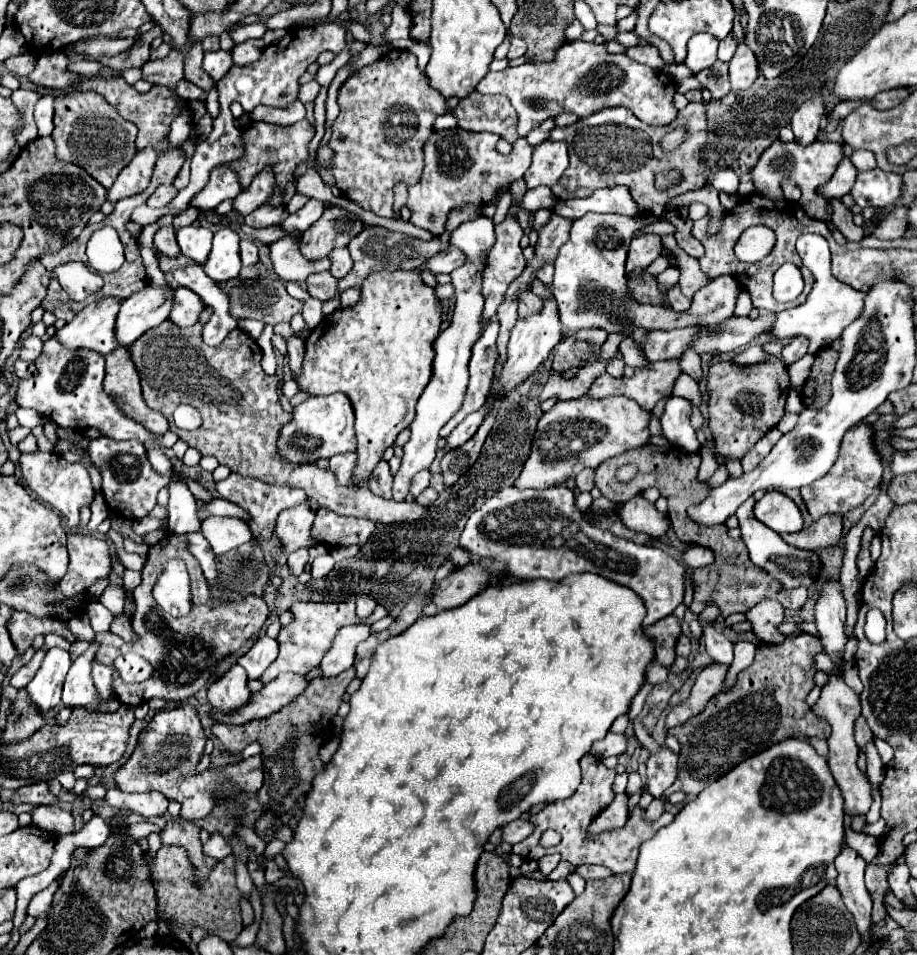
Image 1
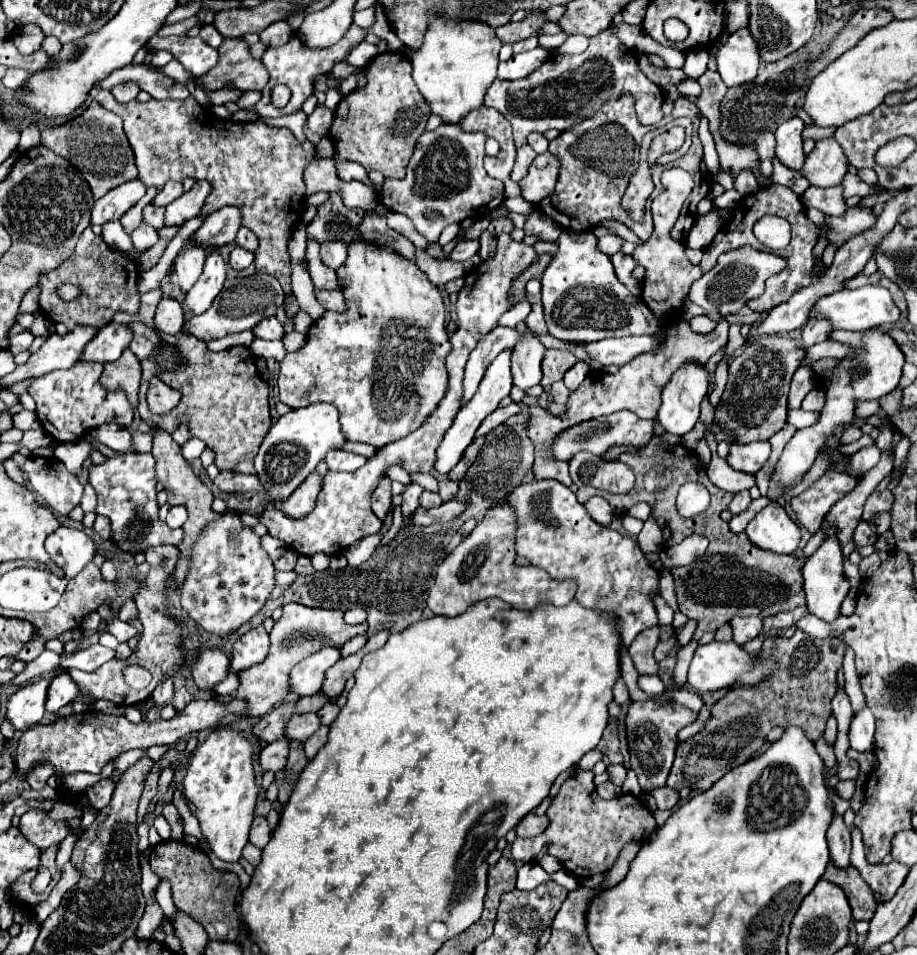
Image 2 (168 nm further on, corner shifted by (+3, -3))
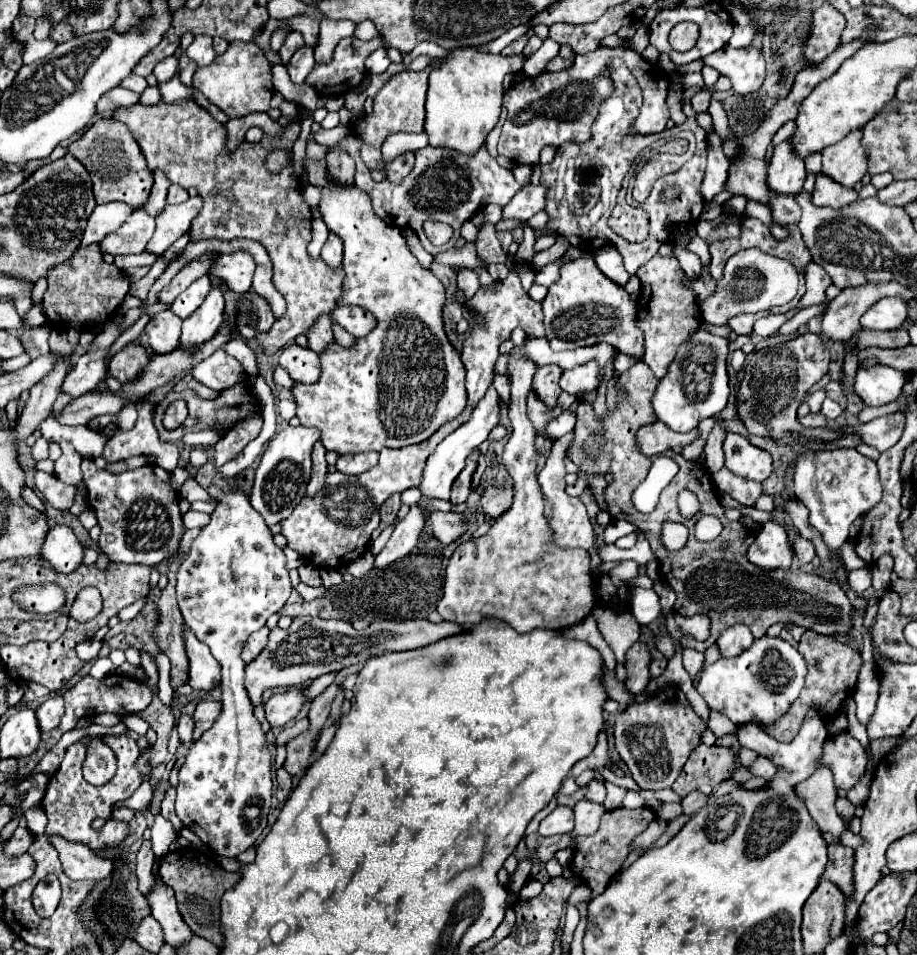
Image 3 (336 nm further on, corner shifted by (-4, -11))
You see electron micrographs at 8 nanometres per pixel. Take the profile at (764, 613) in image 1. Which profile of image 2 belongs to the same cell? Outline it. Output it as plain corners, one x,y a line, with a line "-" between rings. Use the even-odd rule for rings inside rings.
732,617
730,627
732,627
732,641
744,645
746,641
754,639
760,633
762,621
758,617

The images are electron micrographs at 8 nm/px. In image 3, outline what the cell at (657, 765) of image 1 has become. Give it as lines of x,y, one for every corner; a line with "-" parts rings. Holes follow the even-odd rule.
645,701
641,705
627,707
617,715
617,719
615,719
615,745
617,745
621,759
629,767
633,779
637,781
637,785
641,789
661,791
661,789
669,789
675,783
689,753
701,743
699,735
705,727
707,727
705,721
693,711
689,701

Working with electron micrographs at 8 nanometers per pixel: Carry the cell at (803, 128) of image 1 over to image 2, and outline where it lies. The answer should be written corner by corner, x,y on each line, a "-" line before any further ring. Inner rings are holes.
798,117
788,119
776,129
776,159
794,171
800,171
804,165
802,129
804,121

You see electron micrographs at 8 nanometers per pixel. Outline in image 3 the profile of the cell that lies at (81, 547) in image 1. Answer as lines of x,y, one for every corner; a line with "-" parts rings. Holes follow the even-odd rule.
55,525
43,543
43,559
51,563
51,567
59,573
73,573
83,563
85,547
77,539
71,527

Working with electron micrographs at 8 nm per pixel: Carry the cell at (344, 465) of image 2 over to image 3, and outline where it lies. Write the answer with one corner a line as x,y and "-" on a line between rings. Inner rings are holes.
357,453
357,455
343,455
337,461
337,469
347,475
359,475
371,469
379,459
379,453

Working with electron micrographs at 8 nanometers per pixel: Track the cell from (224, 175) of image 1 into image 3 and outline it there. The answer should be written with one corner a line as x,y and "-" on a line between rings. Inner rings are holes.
199,195
189,197
189,201
179,205
167,205
165,211
155,219
157,229
147,245
147,251
161,255
173,241
177,241
181,235
189,231
191,221
199,215
201,207
203,207
203,199

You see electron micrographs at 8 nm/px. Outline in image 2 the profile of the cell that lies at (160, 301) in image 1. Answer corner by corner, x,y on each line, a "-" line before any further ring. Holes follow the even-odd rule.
108,323
92,337
92,341
88,341
88,345
80,355
80,361
82,363
116,361
122,355
122,351
130,345
130,341
132,341
132,331
128,329
128,325

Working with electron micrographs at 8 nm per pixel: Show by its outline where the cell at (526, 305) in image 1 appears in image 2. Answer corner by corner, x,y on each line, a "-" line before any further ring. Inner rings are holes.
520,323
516,329
526,335
512,353
512,383
514,387
526,391
540,383
540,361
544,357
544,347
532,337
532,333
528,333
526,323

